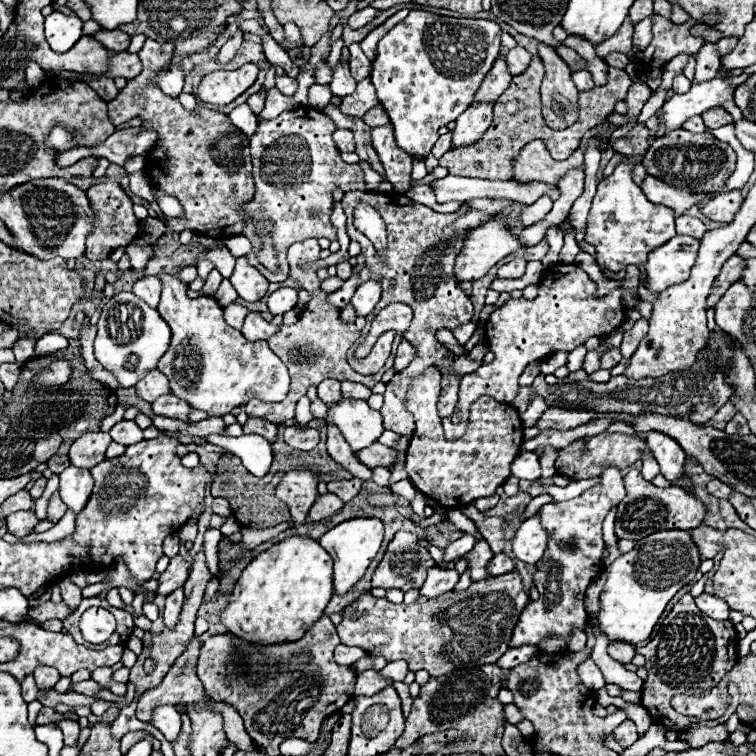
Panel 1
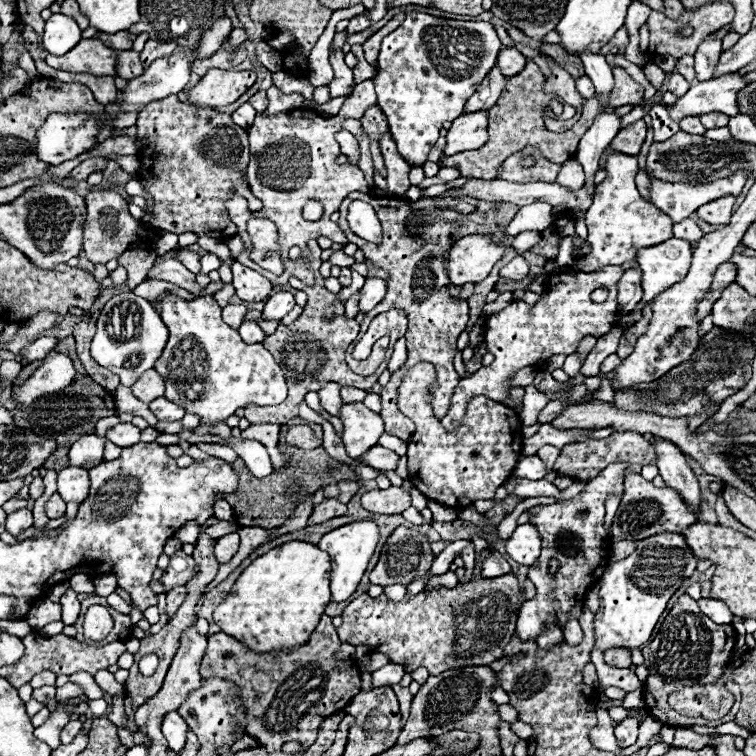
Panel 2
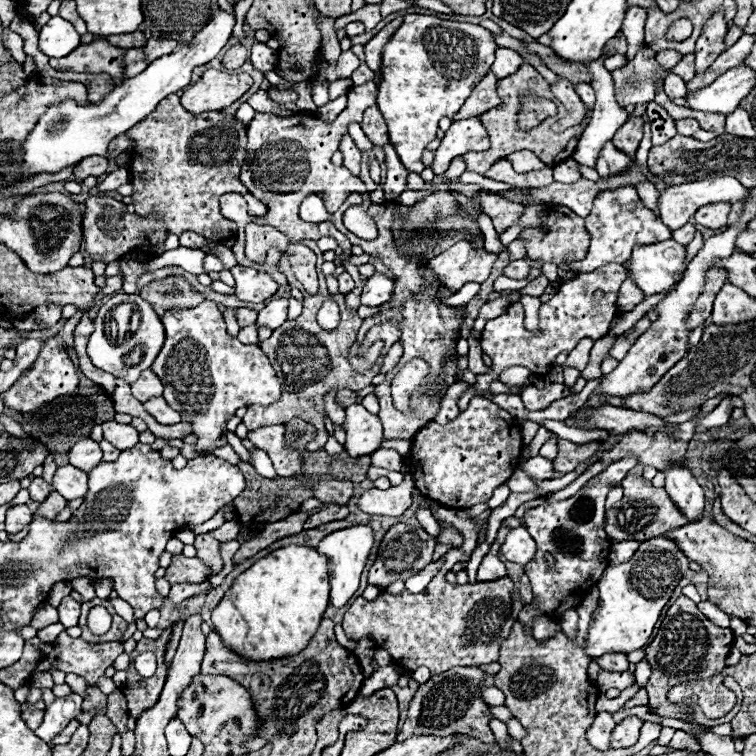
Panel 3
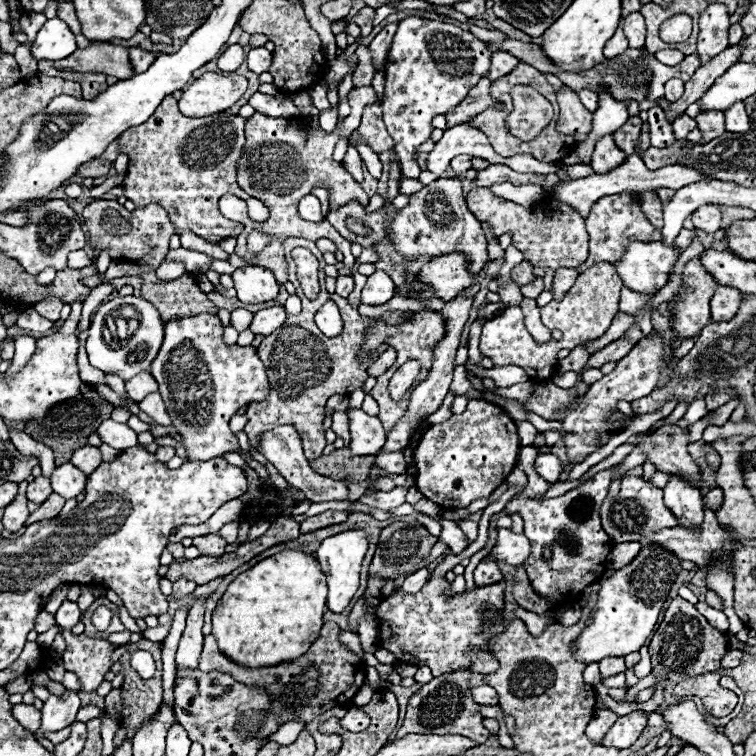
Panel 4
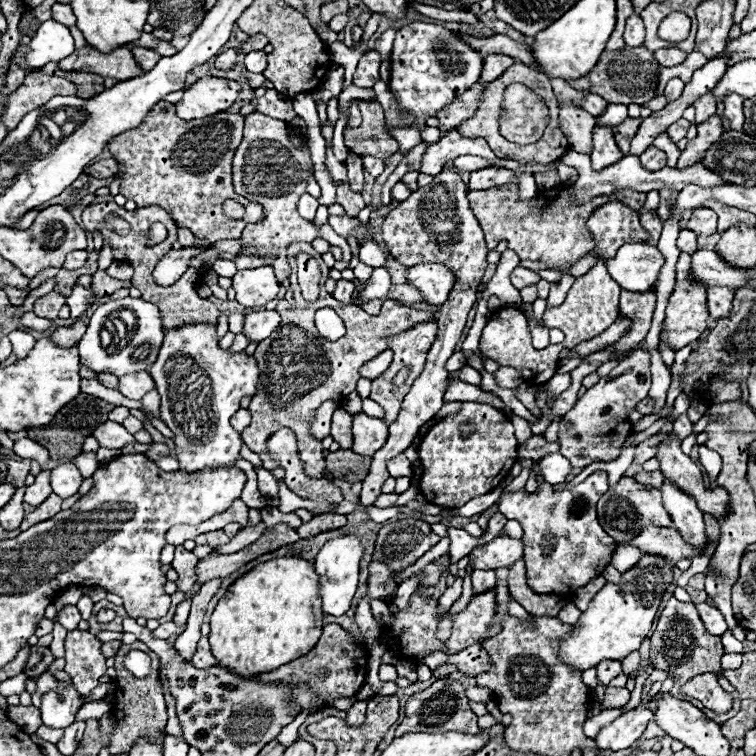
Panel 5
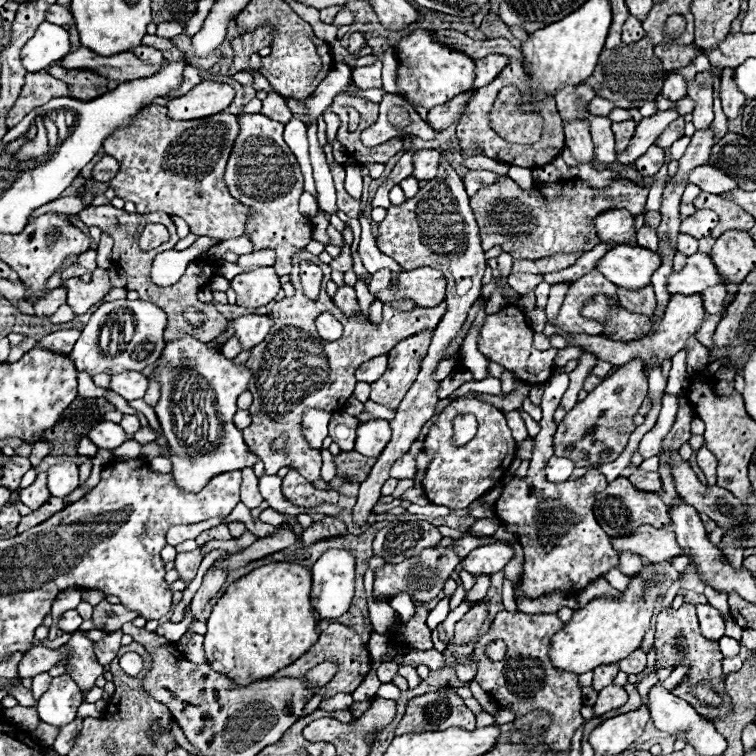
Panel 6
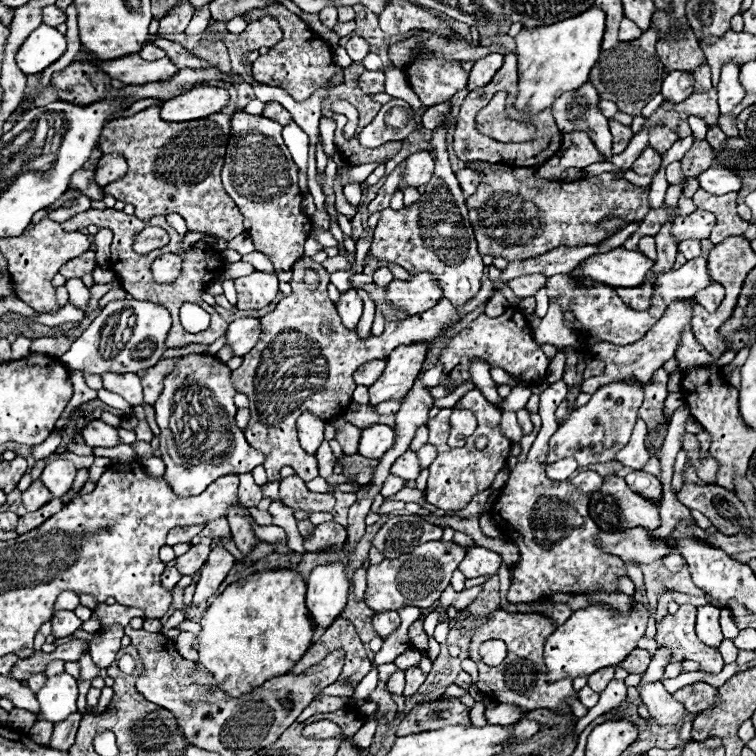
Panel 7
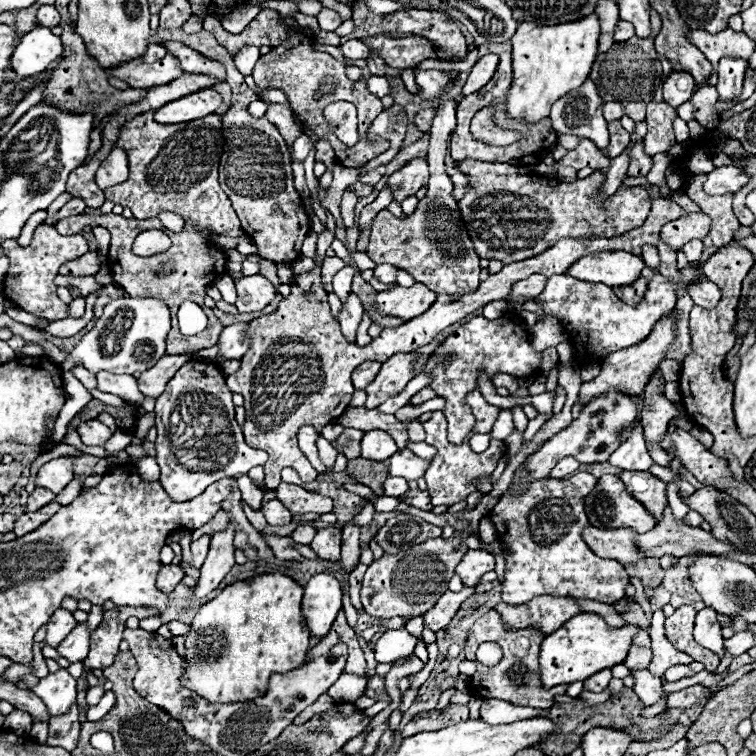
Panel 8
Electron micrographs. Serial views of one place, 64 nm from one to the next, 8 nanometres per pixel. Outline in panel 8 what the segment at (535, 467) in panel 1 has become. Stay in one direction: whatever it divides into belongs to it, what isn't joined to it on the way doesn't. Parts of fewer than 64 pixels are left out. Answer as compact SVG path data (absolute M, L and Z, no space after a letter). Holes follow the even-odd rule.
M568 456L568 458L560 460L560 464L556 464L556 468L550 472L550 478L566 478L566 476L570 476L572 472L576 472L578 466L580 466L580 462L578 462L576 458Z

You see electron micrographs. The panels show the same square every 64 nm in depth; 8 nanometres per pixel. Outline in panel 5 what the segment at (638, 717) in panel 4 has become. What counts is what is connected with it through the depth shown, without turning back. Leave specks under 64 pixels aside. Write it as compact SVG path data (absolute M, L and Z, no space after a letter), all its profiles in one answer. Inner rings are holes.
M650 684L642 688L642 704L638 708L618 716L612 724L604 726L596 734L594 742L600 750L612 750L612 752L624 750L624 748L630 748L642 736L642 732L646 730L646 724L654 718L654 712L650 712L646 706L648 690L650 690Z

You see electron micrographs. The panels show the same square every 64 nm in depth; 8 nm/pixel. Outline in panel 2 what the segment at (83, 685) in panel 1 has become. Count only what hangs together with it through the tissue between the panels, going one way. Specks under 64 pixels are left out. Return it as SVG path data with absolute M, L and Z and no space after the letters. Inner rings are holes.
M64 684L60 688L56 688L56 698L76 698L76 696L82 696L82 688L76 686L76 684Z

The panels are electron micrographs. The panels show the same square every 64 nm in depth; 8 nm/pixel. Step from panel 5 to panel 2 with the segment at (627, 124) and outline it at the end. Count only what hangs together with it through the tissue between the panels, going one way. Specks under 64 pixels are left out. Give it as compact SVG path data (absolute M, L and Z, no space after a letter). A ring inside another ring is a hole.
M638 120L638 122L628 124L626 128L622 128L616 134L616 138L612 140L610 148L616 150L616 152L624 152L628 156L638 156L640 146L644 142L644 136L646 136L646 122Z

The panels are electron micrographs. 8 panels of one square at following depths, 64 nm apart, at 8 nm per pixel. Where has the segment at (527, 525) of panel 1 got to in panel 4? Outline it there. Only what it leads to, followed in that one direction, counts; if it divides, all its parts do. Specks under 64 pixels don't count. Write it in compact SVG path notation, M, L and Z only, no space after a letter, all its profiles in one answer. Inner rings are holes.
M502 528L502 530L498 530L496 544L486 558L494 560L494 562L506 562L506 564L518 566L518 564L524 564L528 554L530 554L528 538L524 534L514 534L514 532Z

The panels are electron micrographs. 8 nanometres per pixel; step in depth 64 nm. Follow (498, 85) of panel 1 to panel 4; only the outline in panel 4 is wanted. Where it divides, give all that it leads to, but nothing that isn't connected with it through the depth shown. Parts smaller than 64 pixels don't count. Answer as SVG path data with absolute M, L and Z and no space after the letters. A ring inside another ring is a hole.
M482 78L474 88L472 92L468 92L468 96L462 100L460 106L452 108L452 112L446 112L446 128L452 128L452 124L464 124L464 122L470 122L476 114L480 114L484 108L488 106L496 106L496 108L502 108L498 102L492 100L490 96L490 80Z

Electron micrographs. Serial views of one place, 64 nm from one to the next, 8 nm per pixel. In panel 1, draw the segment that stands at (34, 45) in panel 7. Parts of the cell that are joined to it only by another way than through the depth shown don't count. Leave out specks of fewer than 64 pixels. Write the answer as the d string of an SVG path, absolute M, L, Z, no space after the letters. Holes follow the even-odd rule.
M52 12L46 16L46 40L54 52L66 52L80 40L82 20L76 16L66 16L62 12Z

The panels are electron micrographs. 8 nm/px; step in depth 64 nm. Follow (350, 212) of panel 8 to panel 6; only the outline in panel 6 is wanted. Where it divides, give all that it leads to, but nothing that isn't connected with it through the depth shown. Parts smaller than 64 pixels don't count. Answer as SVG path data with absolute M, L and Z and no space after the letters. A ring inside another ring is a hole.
M350 160L346 164L346 184L344 184L346 192L352 196L352 198L360 198L362 194L362 178L360 178L360 164L354 164L354 160Z

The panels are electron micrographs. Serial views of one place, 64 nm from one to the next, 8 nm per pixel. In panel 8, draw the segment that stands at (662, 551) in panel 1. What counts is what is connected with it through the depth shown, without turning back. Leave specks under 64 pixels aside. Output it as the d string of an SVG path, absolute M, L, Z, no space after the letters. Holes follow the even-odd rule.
M582 612L570 618L562 628L554 634L546 636L540 646L540 680L544 688L554 688L556 684L572 684L578 680L586 680L600 670L612 668L626 660L626 654L632 646L632 638L638 632L638 626L628 624L626 628L610 628L598 614Z

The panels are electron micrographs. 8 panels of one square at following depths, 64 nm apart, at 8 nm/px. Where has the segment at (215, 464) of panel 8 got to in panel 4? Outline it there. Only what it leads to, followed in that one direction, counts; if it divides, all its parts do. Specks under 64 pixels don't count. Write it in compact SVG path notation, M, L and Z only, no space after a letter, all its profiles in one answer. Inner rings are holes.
M198 314L184 320L166 322L164 344L150 366L152 376L160 384L162 400L172 416L172 426L180 434L180 444L186 448L186 462L206 462L212 458L224 458L228 452L238 452L238 438L228 428L228 420L246 404L260 402L270 392L270 382L266 378L266 368L258 358L256 350L250 346L226 346L222 342L222 324L214 314Z

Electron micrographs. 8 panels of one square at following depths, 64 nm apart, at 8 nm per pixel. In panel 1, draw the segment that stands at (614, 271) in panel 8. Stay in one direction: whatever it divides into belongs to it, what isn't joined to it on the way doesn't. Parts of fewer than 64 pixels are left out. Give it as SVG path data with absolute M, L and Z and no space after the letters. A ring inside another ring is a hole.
M674 236L668 244L648 252L646 260L646 288L652 294L660 294L664 288L688 280L690 268L696 262L700 240L690 236Z

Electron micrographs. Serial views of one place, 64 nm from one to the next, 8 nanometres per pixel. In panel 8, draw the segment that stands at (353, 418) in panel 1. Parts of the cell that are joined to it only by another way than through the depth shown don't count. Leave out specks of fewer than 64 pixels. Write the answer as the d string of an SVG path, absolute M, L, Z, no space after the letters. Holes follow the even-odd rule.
M384 430L366 432L362 438L362 458L366 460L388 460L396 450L398 446Z

